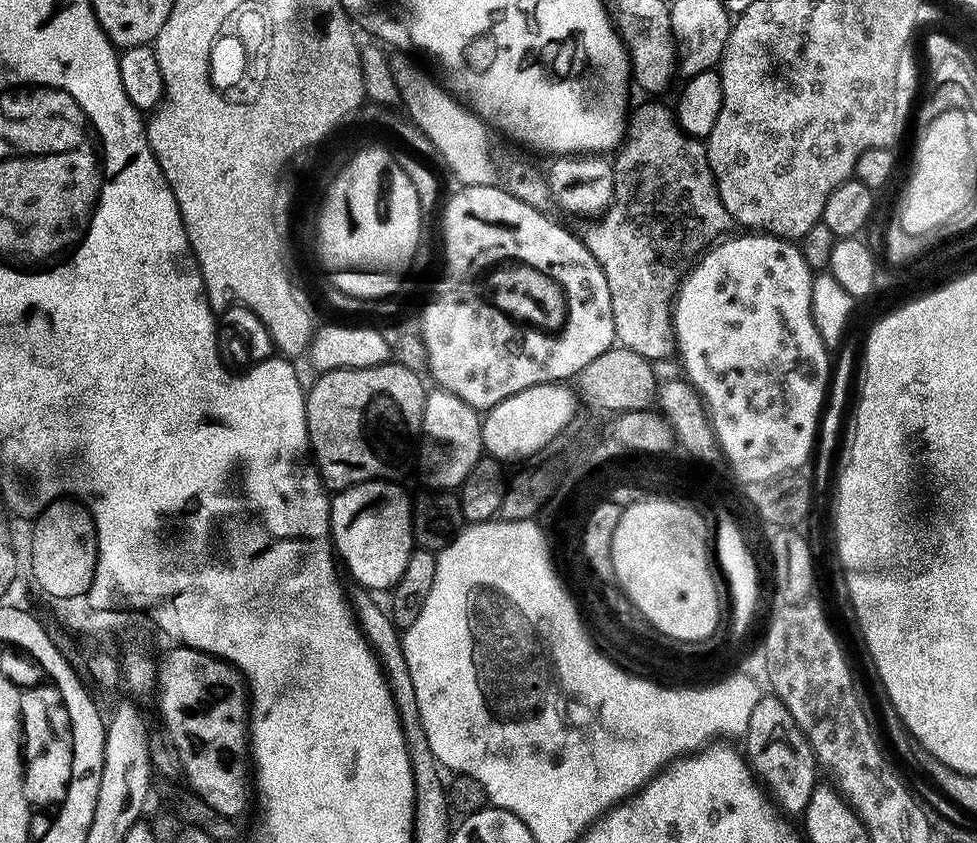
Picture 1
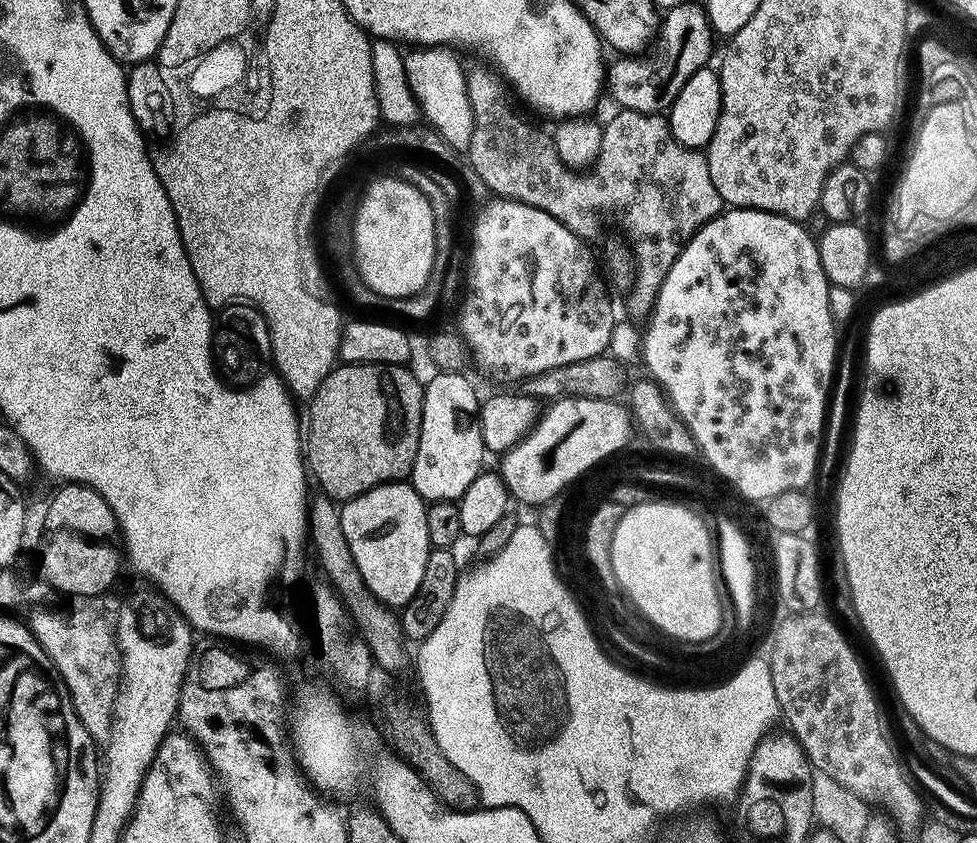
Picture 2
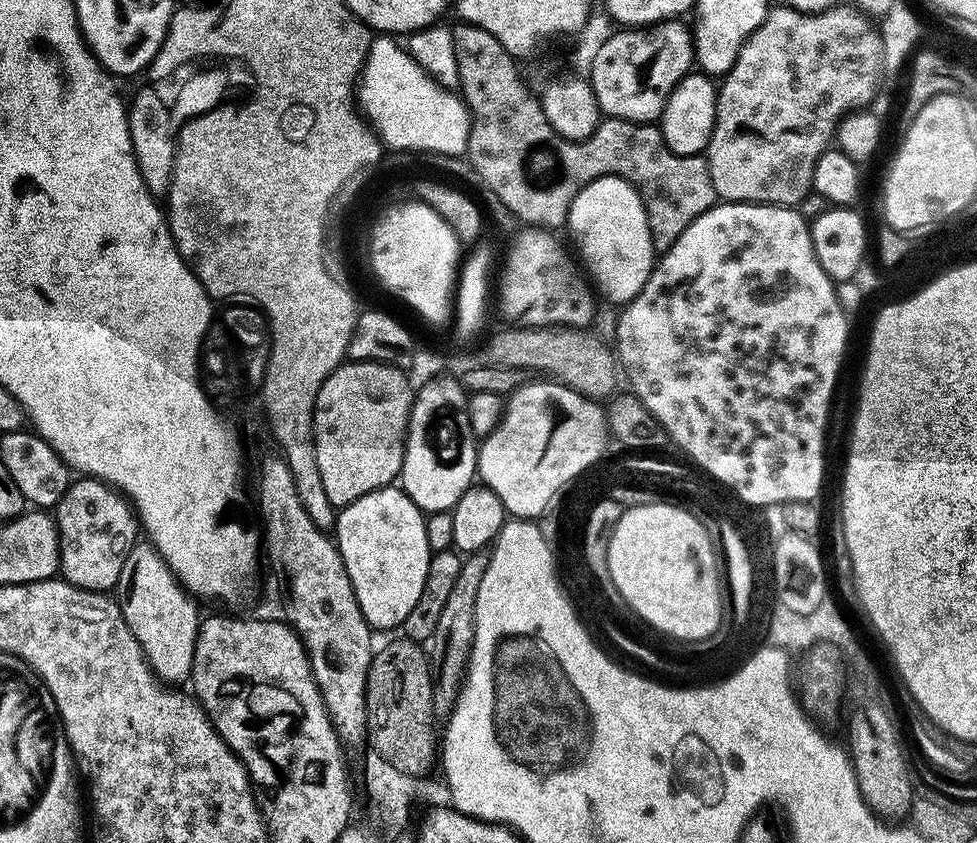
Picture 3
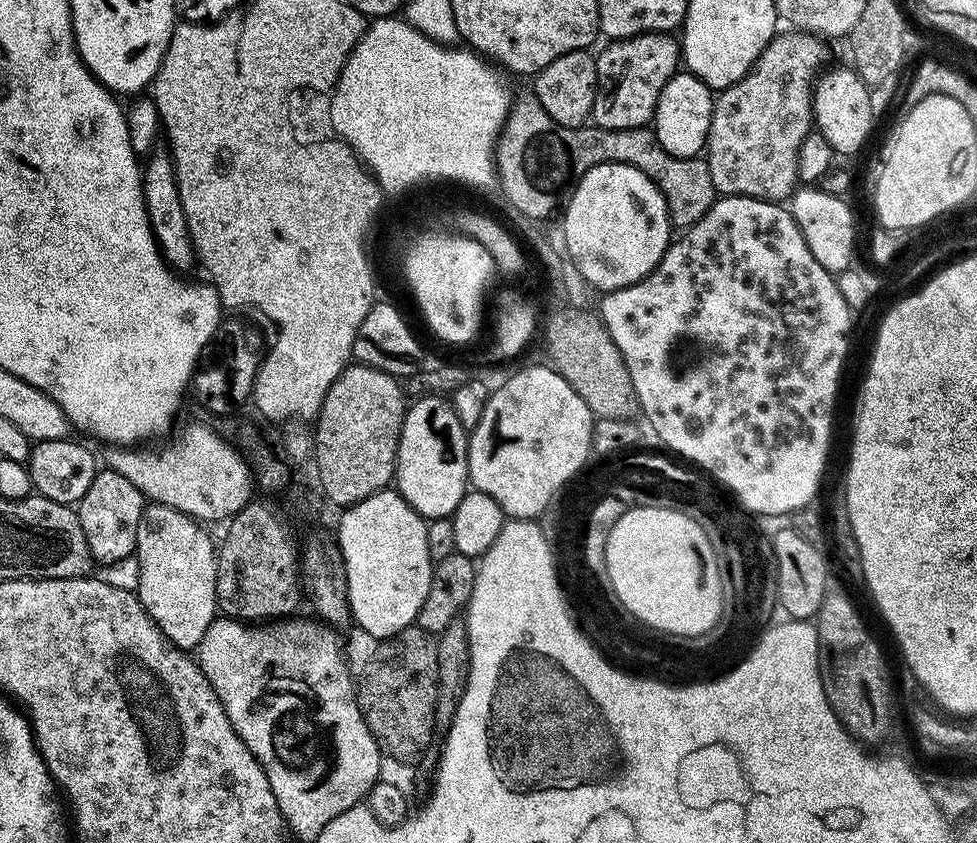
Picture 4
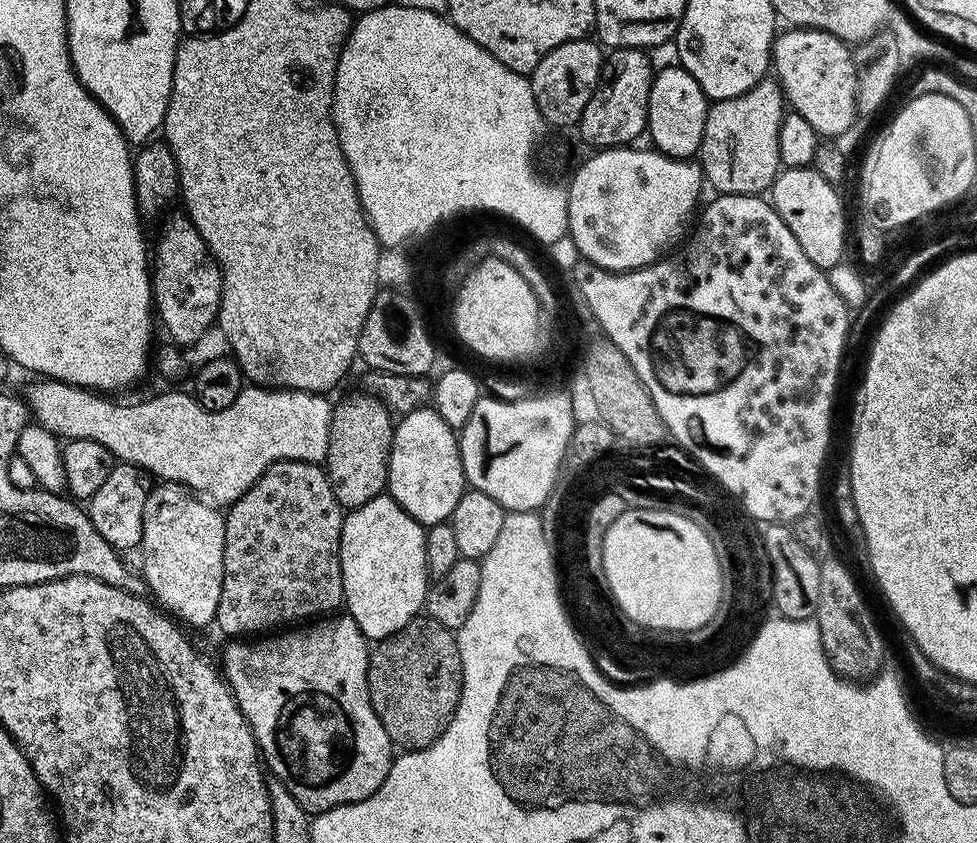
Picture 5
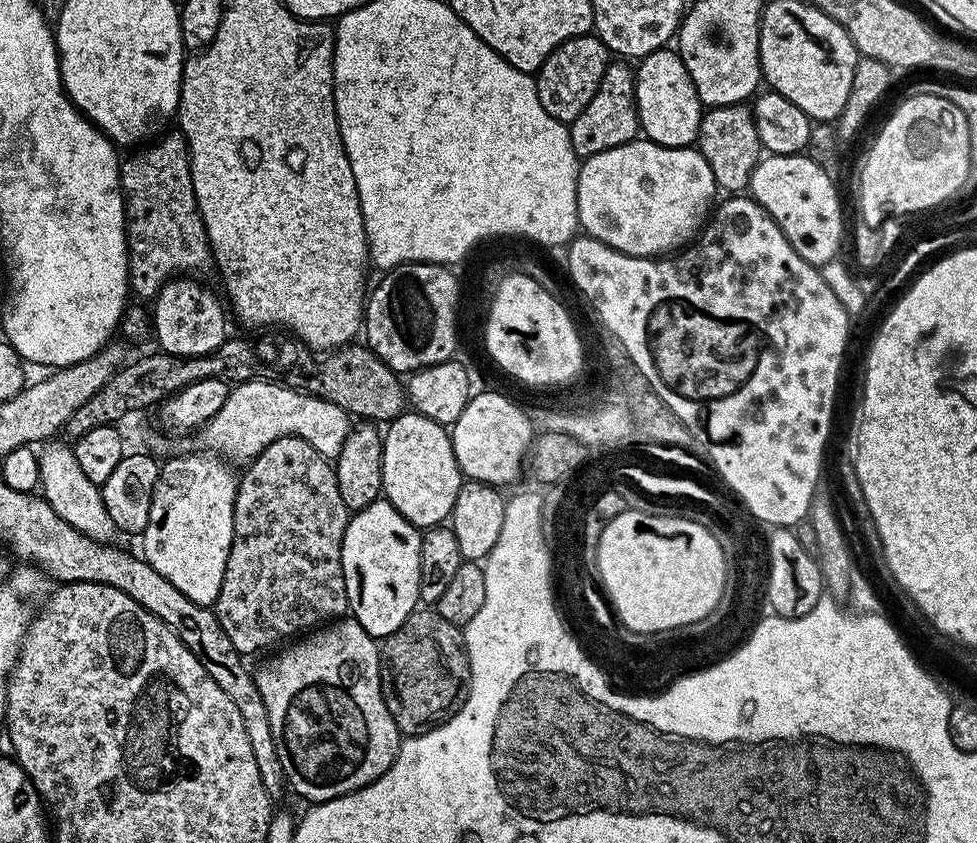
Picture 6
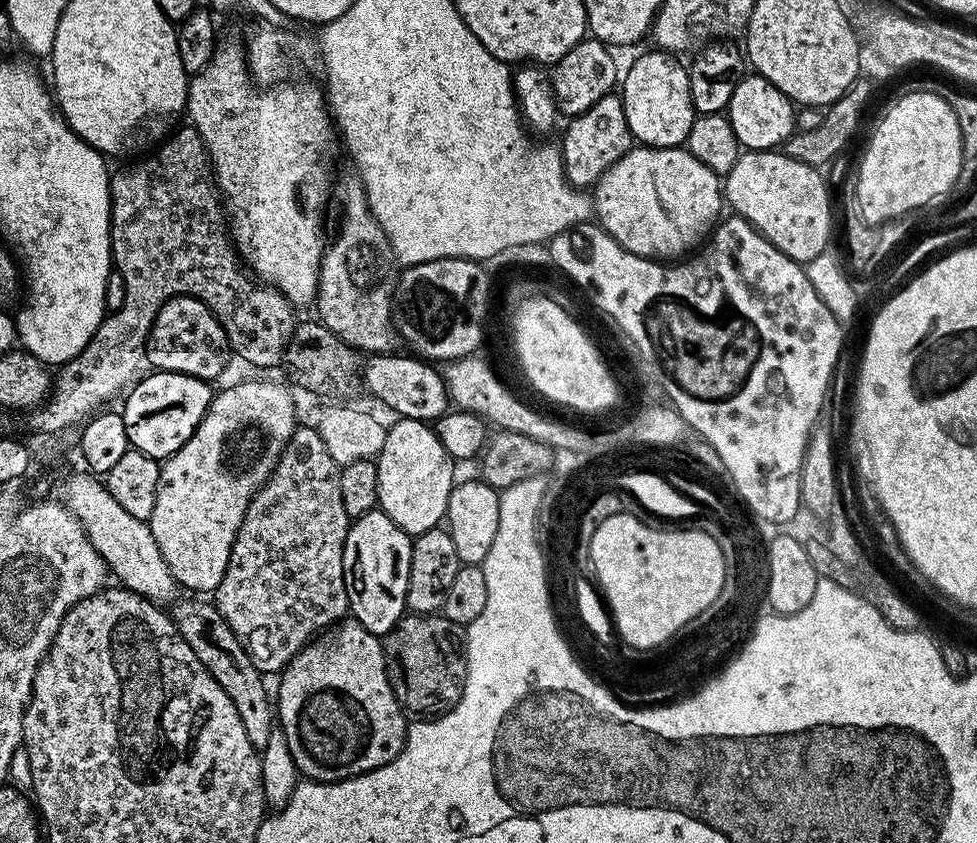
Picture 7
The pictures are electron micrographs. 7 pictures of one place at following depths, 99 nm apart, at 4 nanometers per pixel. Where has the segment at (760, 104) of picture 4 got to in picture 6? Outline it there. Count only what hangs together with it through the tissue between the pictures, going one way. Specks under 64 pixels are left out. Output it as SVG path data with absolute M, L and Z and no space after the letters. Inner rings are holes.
M731 104L729 108L708 108L700 117L700 135L698 137L698 151L706 158L710 170L716 179L717 189L728 194L740 194L748 188L748 179L756 169L757 160L761 159L762 149L756 120L752 117L751 107L744 104Z

